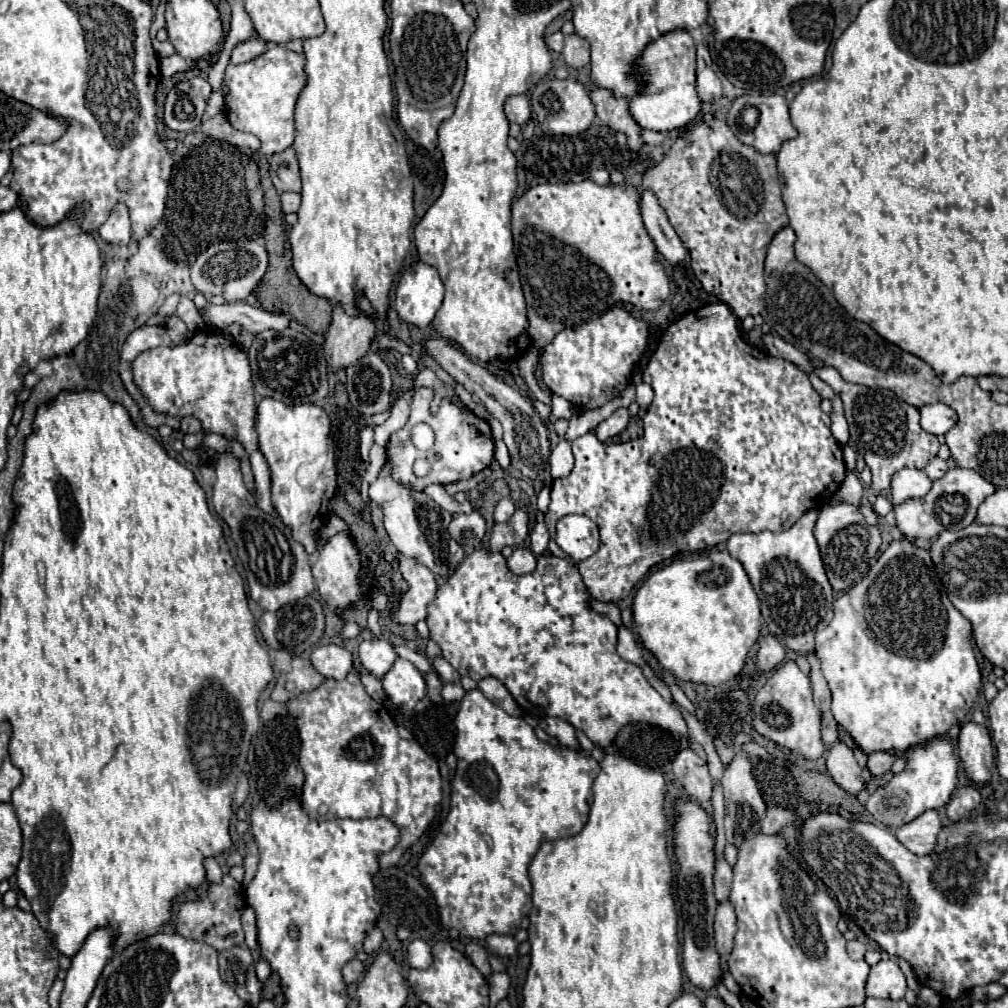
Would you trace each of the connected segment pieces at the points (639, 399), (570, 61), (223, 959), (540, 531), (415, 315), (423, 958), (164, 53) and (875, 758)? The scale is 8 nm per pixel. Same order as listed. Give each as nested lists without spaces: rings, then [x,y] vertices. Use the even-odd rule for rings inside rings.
[[[640,383],[640,385],[636,387],[636,403],[638,403],[642,409],[648,409],[650,403],[652,403],[652,399],[654,399],[652,393],[654,393],[654,391],[652,391],[650,385]]]
[[[576,33],[572,35],[566,35],[564,39],[564,61],[568,67],[572,69],[582,69],[590,63],[590,45],[586,39],[578,37]]]
[[[232,947],[218,953],[222,979],[238,993],[238,997],[250,1005],[260,1003],[262,983],[254,973],[254,959],[248,947]]]
[[[538,513],[538,521],[530,533],[530,547],[532,547],[534,555],[542,555],[548,547],[548,541],[550,541],[550,537],[548,537],[548,531],[544,527],[544,515]]]
[[[422,261],[402,269],[396,287],[396,311],[406,321],[420,329],[428,327],[442,305],[444,285],[436,267]]]
[[[416,939],[408,945],[408,963],[410,963],[410,967],[428,969],[430,961],[432,961],[432,951],[430,951],[426,941]]]
[[[157,39],[151,40],[153,49],[159,58],[169,57],[175,54],[175,50],[170,41],[159,42]]]
[[[870,753],[868,755],[868,769],[872,775],[882,775],[886,771],[890,771],[894,757],[890,753]]]

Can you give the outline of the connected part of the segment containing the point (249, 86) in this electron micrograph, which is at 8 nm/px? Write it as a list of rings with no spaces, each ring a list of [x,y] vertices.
[[[270,45],[260,57],[242,63],[228,65],[226,69],[226,115],[228,121],[244,133],[252,133],[262,141],[260,153],[274,155],[282,153],[294,143],[294,105],[306,83],[304,55],[286,51],[282,45]]]

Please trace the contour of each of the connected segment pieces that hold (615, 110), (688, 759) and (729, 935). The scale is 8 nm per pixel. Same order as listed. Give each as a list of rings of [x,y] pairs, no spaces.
[[[592,89],[590,97],[592,97],[592,103],[596,107],[598,119],[604,125],[610,125],[614,131],[626,133],[628,147],[632,151],[638,151],[642,145],[640,125],[632,119],[632,115],[628,111],[628,101],[626,99],[614,99],[612,93],[606,89]]]
[[[690,749],[680,751],[672,763],[672,771],[674,771],[674,777],[684,785],[684,789],[690,795],[700,797],[704,801],[712,797],[712,789],[706,789],[706,777],[710,777],[708,765],[694,751]]]
[[[722,901],[716,909],[716,919],[714,919],[714,931],[716,931],[716,949],[720,953],[720,965],[722,973],[726,969],[726,959],[730,955],[730,949],[734,945],[734,935],[736,935],[736,915],[734,907],[730,901]]]

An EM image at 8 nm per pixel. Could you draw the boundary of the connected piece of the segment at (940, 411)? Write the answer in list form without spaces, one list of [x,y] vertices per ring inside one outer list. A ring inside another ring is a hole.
[[[944,403],[924,405],[920,409],[920,427],[926,433],[944,435],[950,427],[954,427],[954,423],[956,423],[956,413]]]

